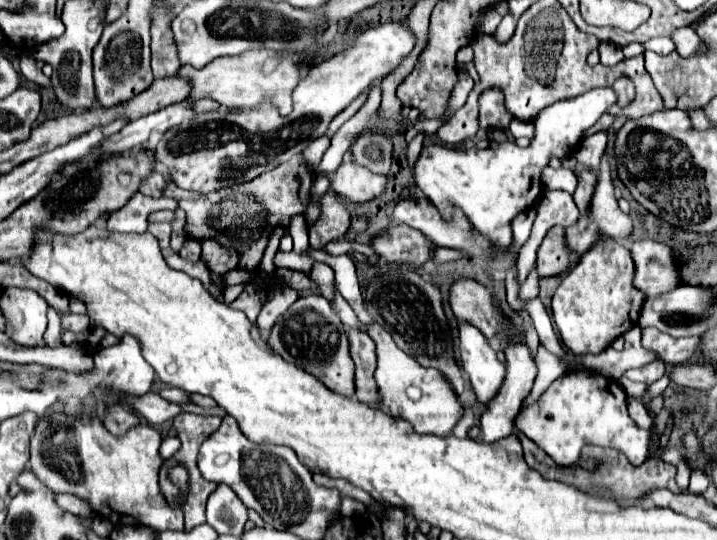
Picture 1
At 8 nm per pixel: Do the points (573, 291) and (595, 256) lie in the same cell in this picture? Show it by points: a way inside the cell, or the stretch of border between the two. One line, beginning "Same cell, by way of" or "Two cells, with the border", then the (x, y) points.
Same cell, by way of (585, 283), (587, 264)

